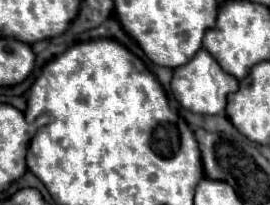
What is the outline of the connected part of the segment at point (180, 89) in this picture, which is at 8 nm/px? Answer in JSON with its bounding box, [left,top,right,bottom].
[171,49,239,115]

